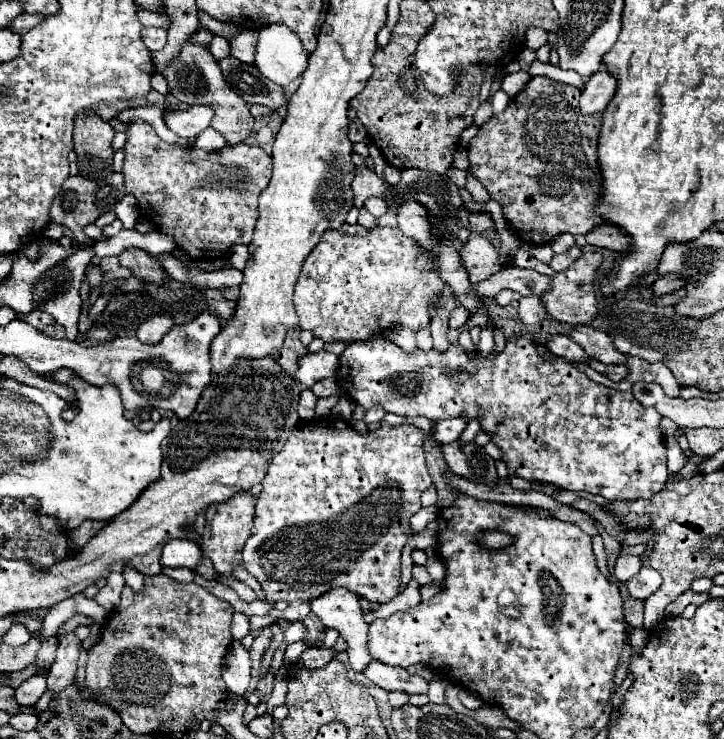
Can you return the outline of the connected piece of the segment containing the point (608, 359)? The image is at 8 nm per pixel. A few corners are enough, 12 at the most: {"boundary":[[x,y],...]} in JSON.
{"boundary":[[589,325],[569,333],[605,365],[625,365],[627,357],[615,349],[613,337]]}

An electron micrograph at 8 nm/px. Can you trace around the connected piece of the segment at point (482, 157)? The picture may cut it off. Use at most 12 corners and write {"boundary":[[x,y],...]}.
{"boundary":[[531,77],[469,171],[531,245],[605,221],[601,115]]}

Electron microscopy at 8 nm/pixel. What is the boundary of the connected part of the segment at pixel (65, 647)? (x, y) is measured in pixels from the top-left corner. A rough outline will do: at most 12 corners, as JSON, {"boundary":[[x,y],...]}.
{"boundary":[[75,631],[59,637],[47,689],[63,691],[75,679],[81,641]]}

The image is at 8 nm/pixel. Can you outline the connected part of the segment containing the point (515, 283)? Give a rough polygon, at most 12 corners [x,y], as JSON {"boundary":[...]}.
{"boundary":[[505,267],[477,283],[481,301],[501,289],[521,295],[541,295],[551,277],[533,269]]}

